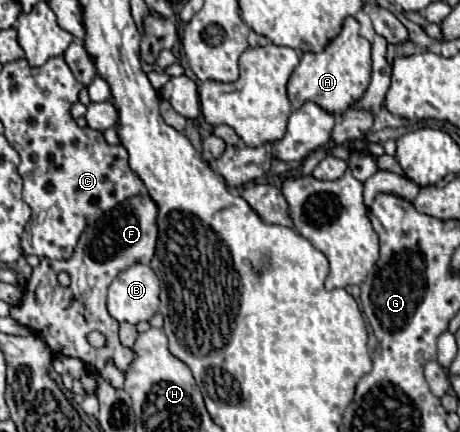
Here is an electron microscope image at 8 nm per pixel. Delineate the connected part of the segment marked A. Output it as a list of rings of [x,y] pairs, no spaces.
[[[348,16],[338,32],[322,52],[304,52],[300,64],[294,68],[288,80],[288,98],[294,108],[300,108],[304,102],[316,102],[328,112],[342,114],[344,110],[366,92],[366,84],[370,84],[372,72],[372,44],[360,36],[360,22],[354,16]]]

